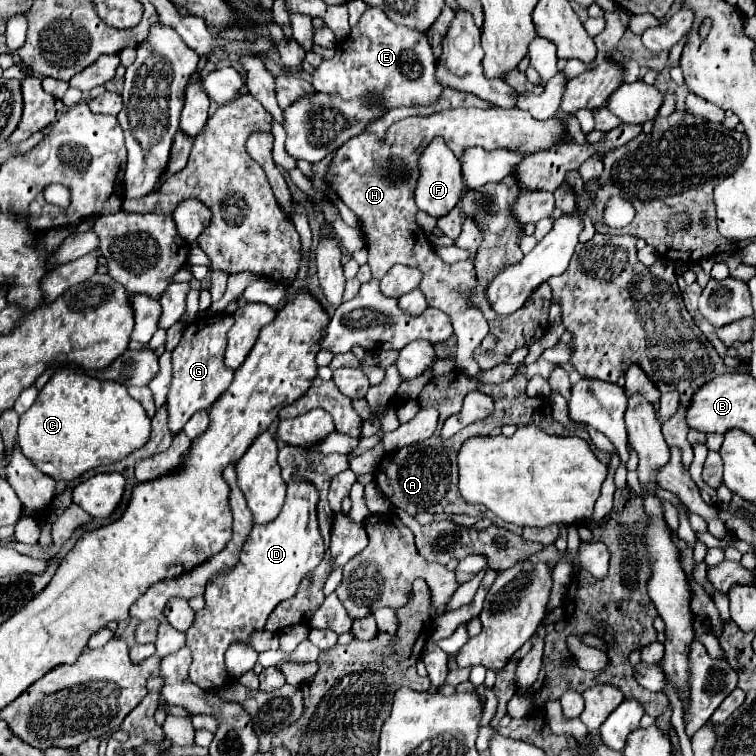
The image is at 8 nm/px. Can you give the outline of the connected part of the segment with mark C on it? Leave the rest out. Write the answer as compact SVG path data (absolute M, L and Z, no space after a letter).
M65 364L55 370L49 382L39 392L35 404L19 420L19 446L27 458L39 466L45 474L51 474L55 480L73 480L83 472L117 462L137 450L147 442L151 432L151 420L147 418L143 406L127 394L127 388L115 380L97 380L89 378L79 366Z

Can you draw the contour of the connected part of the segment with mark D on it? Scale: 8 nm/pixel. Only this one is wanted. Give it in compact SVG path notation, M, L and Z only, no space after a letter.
M291 478L287 484L287 500L279 516L267 524L253 526L241 556L239 566L223 576L215 576L207 584L205 608L195 614L191 628L185 632L187 648L193 654L189 670L191 682L199 688L221 688L229 682L223 654L231 642L249 642L253 630L263 630L267 616L281 602L297 592L301 578L313 570L325 552L323 536L317 522L319 490L307 478Z

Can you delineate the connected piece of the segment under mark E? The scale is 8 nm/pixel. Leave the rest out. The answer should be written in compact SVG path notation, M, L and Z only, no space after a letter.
M371 6L351 30L349 38L335 48L335 56L317 66L313 86L317 92L337 94L345 100L373 94L387 110L399 106L433 106L443 92L435 68L435 58L423 32L395 26L383 10Z

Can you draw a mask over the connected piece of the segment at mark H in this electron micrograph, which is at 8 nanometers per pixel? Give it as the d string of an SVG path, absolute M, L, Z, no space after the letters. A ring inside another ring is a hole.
M449 108L435 112L431 116L409 116L395 122L385 140L377 140L371 134L359 134L347 140L333 158L329 170L329 182L333 184L335 194L361 218L363 234L369 250L369 268L373 278L381 280L393 264L409 264L417 266L423 272L423 280L419 284L421 292L427 298L427 304L433 308L443 310L455 328L457 336L457 370L475 376L479 372L477 362L473 360L473 350L481 344L481 340L489 334L487 320L483 312L469 304L469 298L477 286L475 270L469 260L459 264L445 264L425 238L423 230L415 222L417 206L413 200L415 192L415 178L419 176L417 158L419 150L427 146L433 138L443 138L445 144L459 156L463 148L481 146L487 150L515 150L523 158L545 152L555 144L563 142L565 126L559 118L551 116L549 120L535 120L527 110L521 108ZM397 164L403 164L403 172L397 170ZM385 170L385 172L383 172Z

